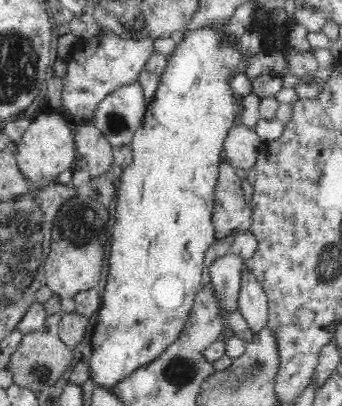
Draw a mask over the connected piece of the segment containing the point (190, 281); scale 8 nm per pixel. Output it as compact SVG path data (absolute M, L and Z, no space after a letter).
M197 29L187 33L187 38L176 45L175 51L168 56L168 65L165 69L161 86L157 89L153 102L146 109L144 123L139 132L135 132L133 141L130 144L132 148L133 161L131 165L126 166L122 170L120 176L119 189L117 189L115 199L115 221L112 229L111 255L109 255L109 270L107 282L103 289L103 299L101 299L101 307L98 307L99 315L97 314L97 325L93 329L91 335L91 353L86 360L88 375L91 375L91 381L96 387L112 388L117 383L127 379L133 371L139 367L145 367L149 363L155 361L161 353L167 351L169 345L173 345L183 329L185 329L189 314L194 304L194 299L198 293L198 288L201 287L201 274L205 267L205 252L214 239L214 227L212 224L212 211L214 206L214 191L217 183L218 171L223 158L224 141L229 133L229 130L234 127L237 120L238 112L241 111L241 96L235 95L229 86L229 77L237 76L238 74L246 75L249 62L241 56L241 51L234 42L222 43L221 33L223 29Z

